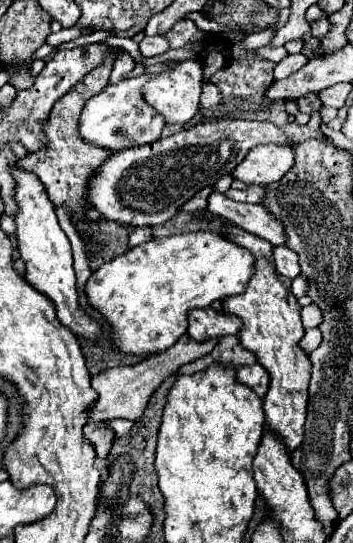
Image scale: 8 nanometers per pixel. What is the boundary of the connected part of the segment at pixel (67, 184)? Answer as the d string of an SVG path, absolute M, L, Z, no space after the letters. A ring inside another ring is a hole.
M108 57L100 67L92 69L92 73L88 73L80 81L80 85L76 85L70 93L66 93L60 101L56 101L56 105L48 117L48 123L44 125L48 145L36 153L28 153L24 159L18 161L18 165L22 169L32 171L42 181L48 197L54 201L56 207L64 207L70 217L78 217L80 221L84 221L82 217L88 213L88 209L92 209L92 205L88 205L88 179L92 179L92 173L96 173L96 169L100 169L100 165L112 155L112 151L92 147L80 137L78 115L82 113L88 99L92 99L94 95L104 91L104 87L108 85L108 79L110 79L112 65L114 65L114 59Z

